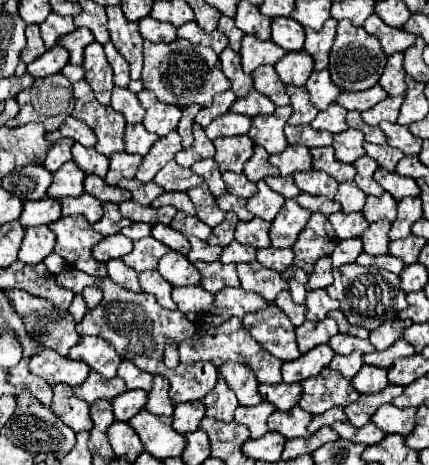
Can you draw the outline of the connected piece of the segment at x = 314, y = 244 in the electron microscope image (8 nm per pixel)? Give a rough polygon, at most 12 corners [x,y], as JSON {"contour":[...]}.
{"contour":[[313,213],[293,245],[293,265],[311,273],[337,239],[329,219]]}

